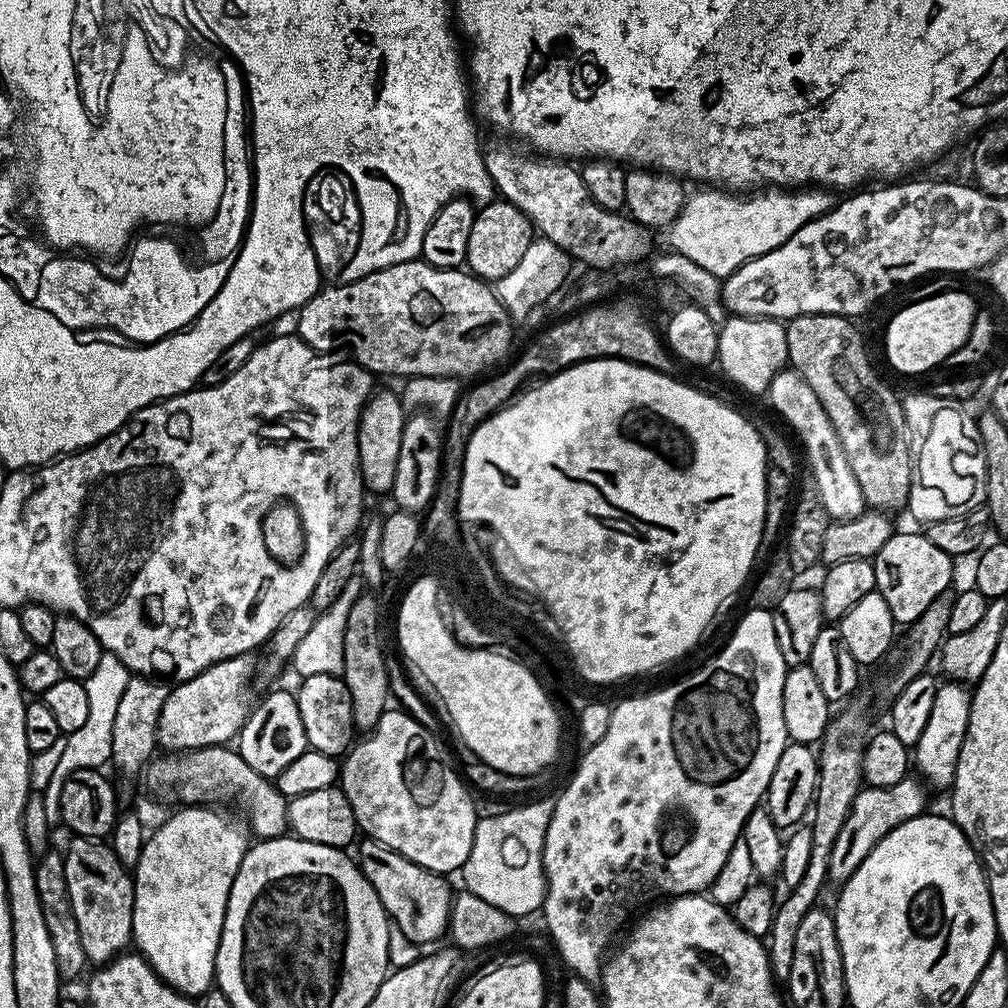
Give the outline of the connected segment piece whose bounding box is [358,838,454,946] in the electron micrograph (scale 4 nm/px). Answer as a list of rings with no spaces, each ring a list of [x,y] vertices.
[[[364,838],[359,841],[360,856],[358,863],[360,872],[368,879],[370,886],[378,894],[382,906],[388,911],[388,919],[410,942],[427,946],[431,940],[442,937],[448,931],[448,919],[452,909],[454,888],[447,884],[445,877],[439,872],[431,872],[414,862],[410,862],[402,854],[390,850],[377,840]]]

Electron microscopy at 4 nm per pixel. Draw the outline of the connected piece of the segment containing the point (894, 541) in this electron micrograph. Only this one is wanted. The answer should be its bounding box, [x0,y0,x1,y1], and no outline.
[872,531,953,626]

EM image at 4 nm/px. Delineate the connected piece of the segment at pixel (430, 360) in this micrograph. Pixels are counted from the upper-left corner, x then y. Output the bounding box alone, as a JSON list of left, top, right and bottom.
[296,258,514,380]

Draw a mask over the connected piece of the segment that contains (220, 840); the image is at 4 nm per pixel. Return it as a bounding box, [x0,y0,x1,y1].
[134,806,250,998]

